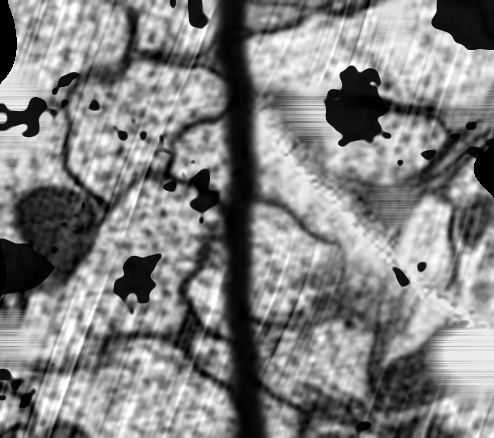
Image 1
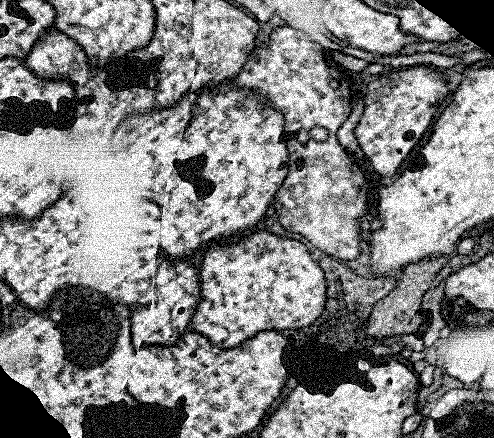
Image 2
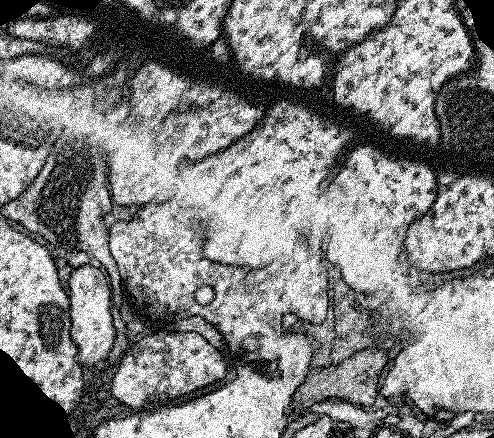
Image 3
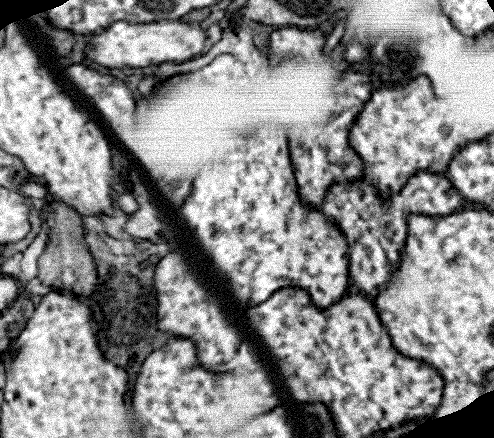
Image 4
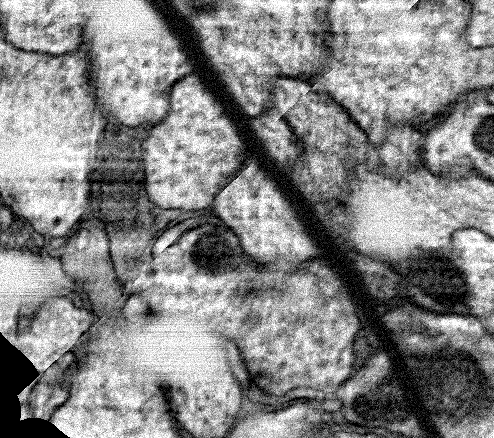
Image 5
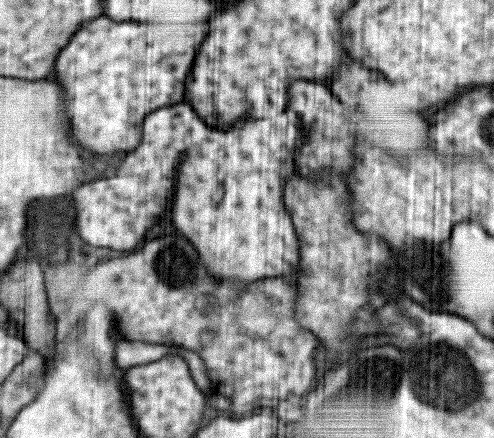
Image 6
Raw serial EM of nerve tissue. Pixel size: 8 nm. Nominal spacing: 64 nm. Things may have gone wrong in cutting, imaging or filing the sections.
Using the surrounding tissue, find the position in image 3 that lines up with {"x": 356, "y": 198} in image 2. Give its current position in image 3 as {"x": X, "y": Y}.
{"x": 258, "y": 346}

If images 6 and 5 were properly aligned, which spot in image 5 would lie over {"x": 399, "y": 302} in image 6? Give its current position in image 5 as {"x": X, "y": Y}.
{"x": 401, "y": 310}

